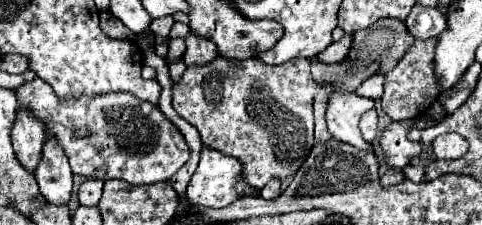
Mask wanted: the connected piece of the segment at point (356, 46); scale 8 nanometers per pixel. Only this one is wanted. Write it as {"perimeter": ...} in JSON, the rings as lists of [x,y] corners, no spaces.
{"perimeter":[[[378,20],[378,24],[366,28],[364,32],[354,32],[352,34],[352,48],[346,56],[346,60],[338,62],[336,68],[332,64],[322,64],[316,58],[312,58],[312,76],[314,82],[320,86],[314,98],[314,116],[316,116],[316,140],[326,140],[330,138],[330,132],[324,124],[324,114],[326,114],[326,104],[328,104],[328,94],[332,88],[340,88],[344,92],[354,92],[366,78],[374,74],[386,74],[390,72],[400,58],[406,54],[406,50],[414,44],[414,38],[406,32],[406,24],[400,20]]]}

